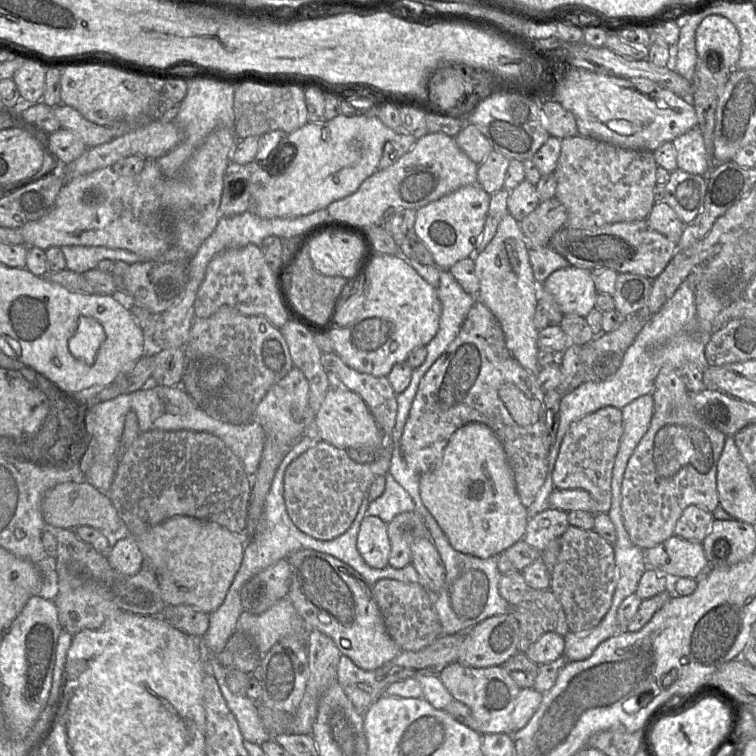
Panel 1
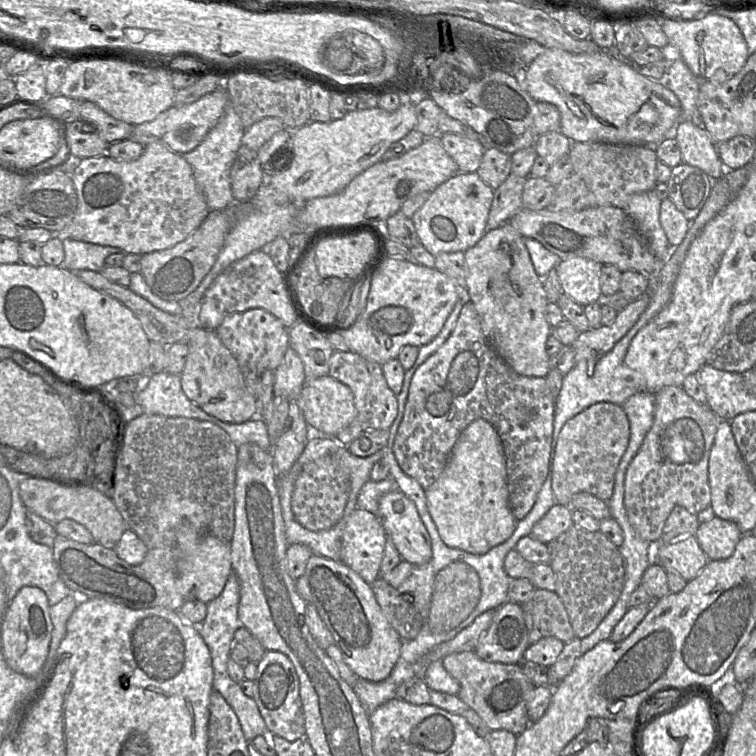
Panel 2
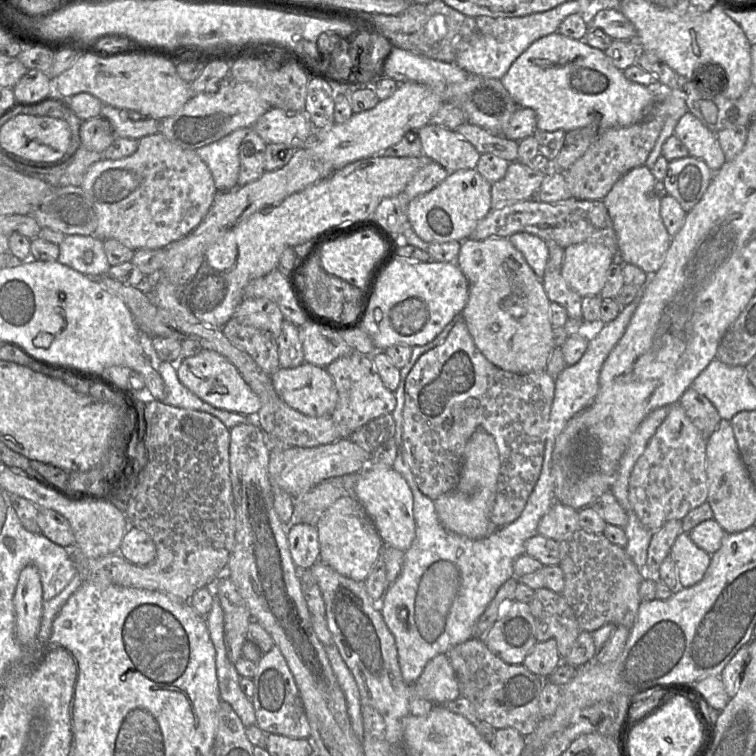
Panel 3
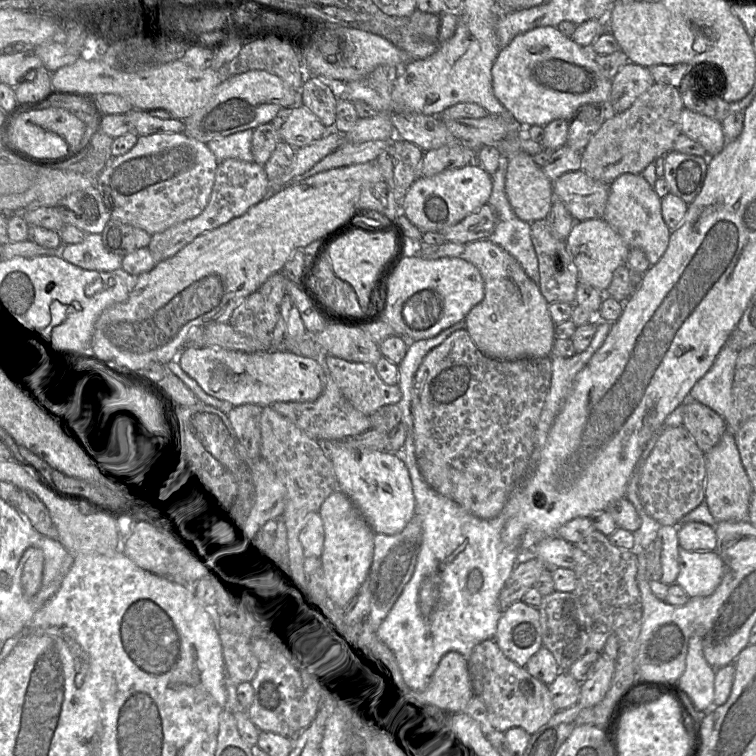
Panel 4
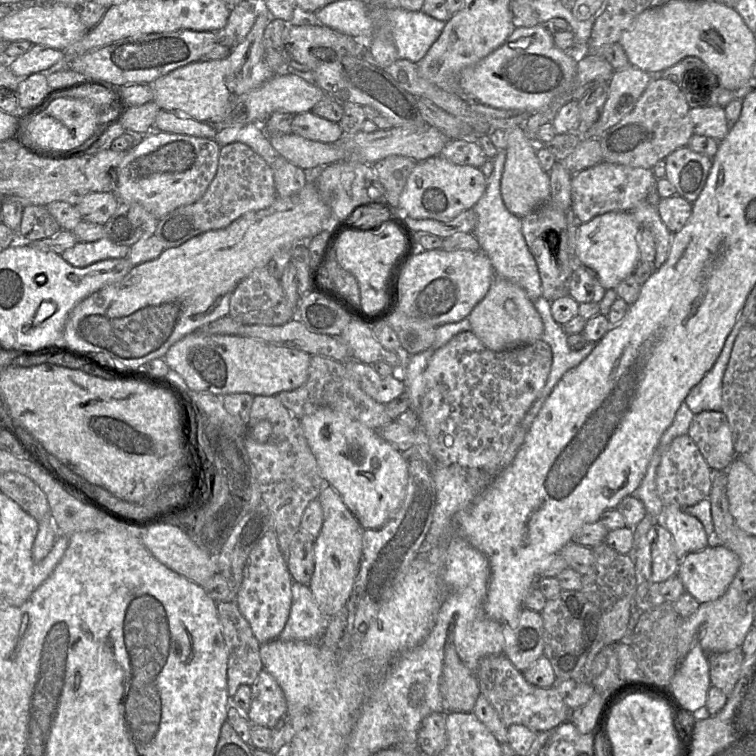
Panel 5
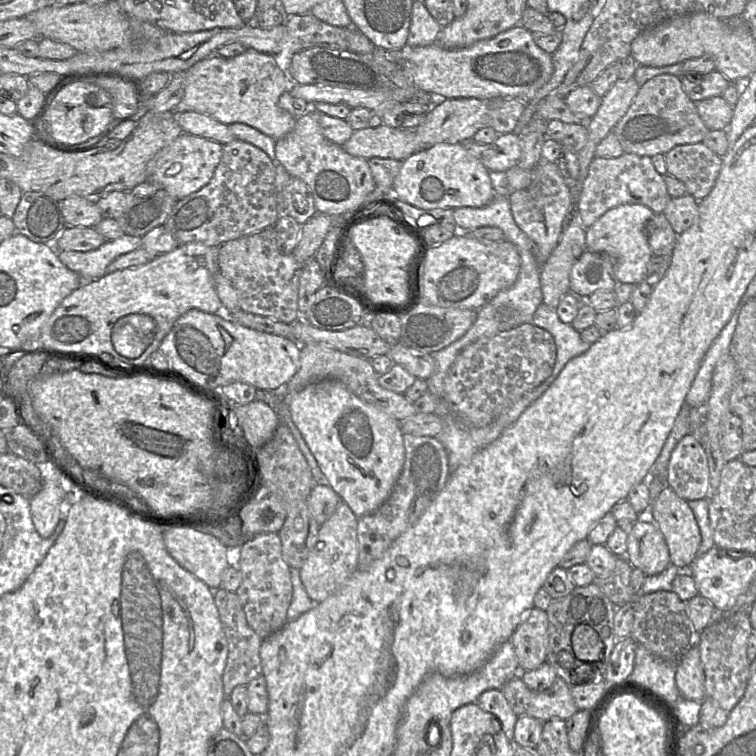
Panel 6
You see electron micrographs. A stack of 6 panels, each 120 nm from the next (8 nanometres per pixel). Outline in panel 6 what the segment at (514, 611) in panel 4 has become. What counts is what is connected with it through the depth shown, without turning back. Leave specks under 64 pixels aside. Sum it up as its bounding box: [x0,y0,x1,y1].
[510,608,547,671]

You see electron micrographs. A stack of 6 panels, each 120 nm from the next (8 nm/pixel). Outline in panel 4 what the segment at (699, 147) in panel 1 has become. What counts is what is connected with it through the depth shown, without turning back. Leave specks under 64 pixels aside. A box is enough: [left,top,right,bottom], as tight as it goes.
[681,107,727,157]

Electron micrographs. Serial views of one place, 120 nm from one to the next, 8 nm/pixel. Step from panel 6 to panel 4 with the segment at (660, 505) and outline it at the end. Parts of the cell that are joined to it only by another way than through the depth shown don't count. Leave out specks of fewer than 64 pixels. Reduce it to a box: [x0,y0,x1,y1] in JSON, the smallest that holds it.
[677,522,715,551]

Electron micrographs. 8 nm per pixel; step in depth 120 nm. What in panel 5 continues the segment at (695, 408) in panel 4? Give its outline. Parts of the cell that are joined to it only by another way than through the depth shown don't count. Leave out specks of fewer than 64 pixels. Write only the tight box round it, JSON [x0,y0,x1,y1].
[688,411,735,471]

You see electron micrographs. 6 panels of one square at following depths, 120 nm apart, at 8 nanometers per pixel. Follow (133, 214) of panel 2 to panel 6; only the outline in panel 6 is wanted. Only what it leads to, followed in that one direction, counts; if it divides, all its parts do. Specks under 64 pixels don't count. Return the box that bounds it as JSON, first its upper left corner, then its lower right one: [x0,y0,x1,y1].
[148,133,222,201]

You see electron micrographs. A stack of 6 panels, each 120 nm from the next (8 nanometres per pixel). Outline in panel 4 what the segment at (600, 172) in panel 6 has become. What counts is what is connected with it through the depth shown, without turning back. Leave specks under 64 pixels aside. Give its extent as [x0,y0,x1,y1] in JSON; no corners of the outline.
[552,170,609,222]

